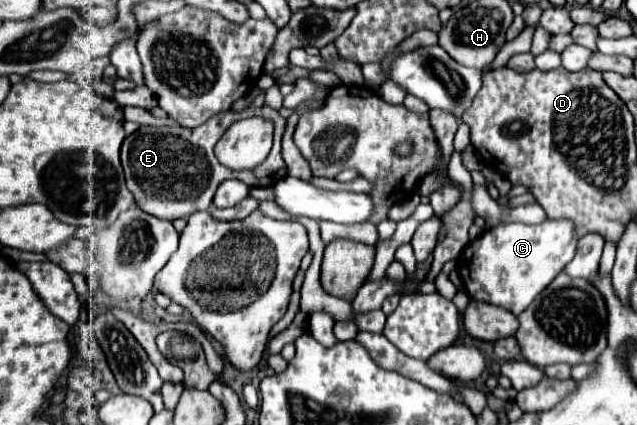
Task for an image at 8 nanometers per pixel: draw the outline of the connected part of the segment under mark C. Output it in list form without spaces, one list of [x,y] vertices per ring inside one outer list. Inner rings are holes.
[[[551,220],[543,224],[501,224],[477,236],[461,254],[459,268],[465,290],[471,298],[501,306],[519,316],[565,268],[575,256],[577,238],[569,220]]]

